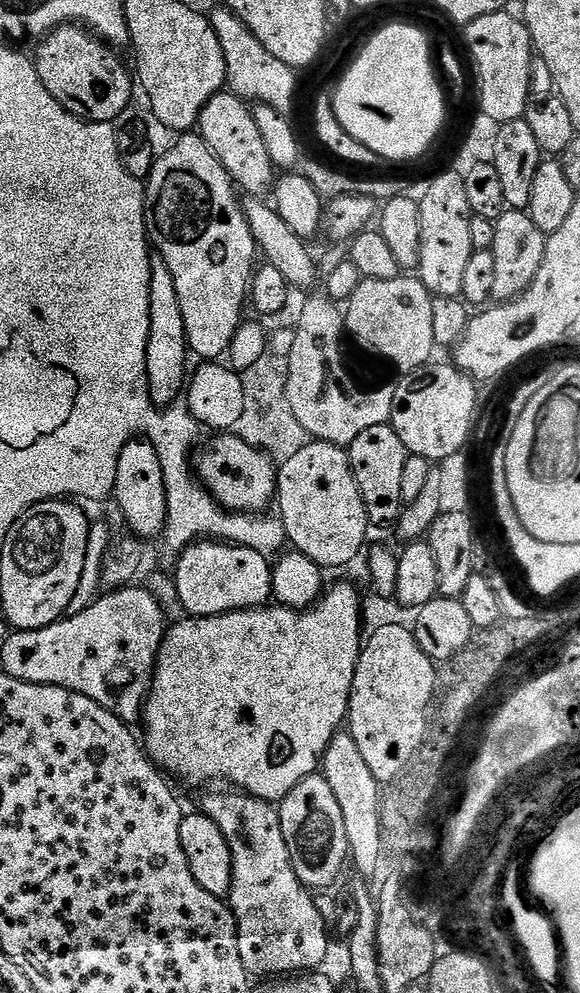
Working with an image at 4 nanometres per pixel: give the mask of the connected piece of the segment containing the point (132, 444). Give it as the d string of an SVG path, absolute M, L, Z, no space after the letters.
M143 438L131 440L126 447L118 453L116 458L116 491L114 500L120 503L120 512L128 523L127 531L137 538L156 536L160 531L165 531L169 523L168 503L166 502L166 482L162 478L162 462L158 462L158 454L154 446Z

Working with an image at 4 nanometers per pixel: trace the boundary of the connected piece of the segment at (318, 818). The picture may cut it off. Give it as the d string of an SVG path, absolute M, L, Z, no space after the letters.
M313 774L298 782L298 786L294 786L294 790L290 790L290 794L279 801L278 811L294 874L298 874L300 881L309 890L331 889L328 887L339 878L344 859L345 862L349 859L350 851L341 807L334 798L334 791L327 778L323 774Z

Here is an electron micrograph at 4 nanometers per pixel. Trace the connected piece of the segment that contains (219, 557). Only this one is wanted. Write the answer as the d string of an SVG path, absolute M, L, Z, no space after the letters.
M201 540L179 553L174 571L178 598L189 617L217 616L247 608L265 607L273 599L269 557L237 544Z

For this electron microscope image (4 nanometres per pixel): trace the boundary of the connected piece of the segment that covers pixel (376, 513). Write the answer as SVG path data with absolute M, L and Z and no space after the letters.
M391 423L371 426L370 430L358 435L346 451L350 458L354 482L358 482L358 490L366 506L369 525L373 529L391 529L399 521L400 514L406 507L406 501L402 498L402 473L406 471L410 454L402 438L398 438Z

